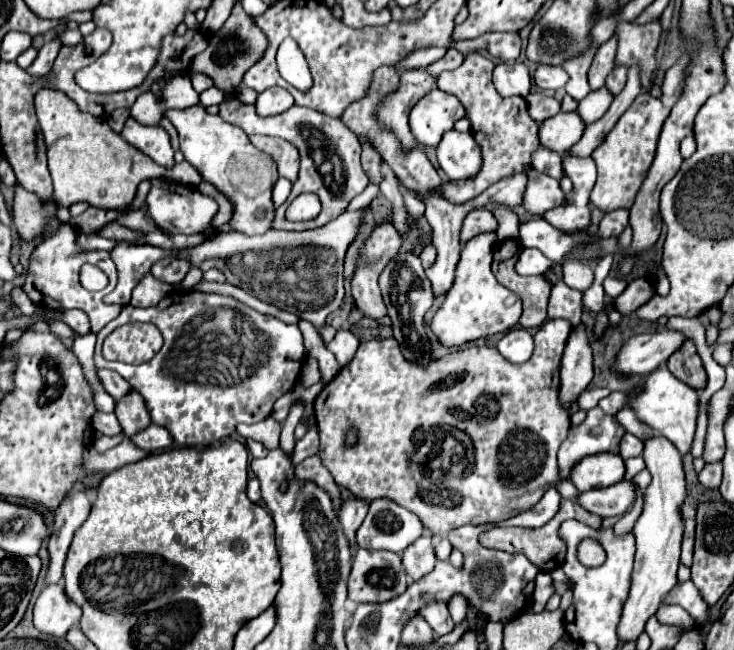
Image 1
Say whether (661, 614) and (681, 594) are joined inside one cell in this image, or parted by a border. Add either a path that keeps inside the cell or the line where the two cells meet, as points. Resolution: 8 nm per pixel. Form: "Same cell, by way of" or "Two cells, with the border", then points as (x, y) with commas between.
Two cells, with the border (663, 604), (679, 605), (682, 609), (685, 609), (695, 620), (697, 627)

